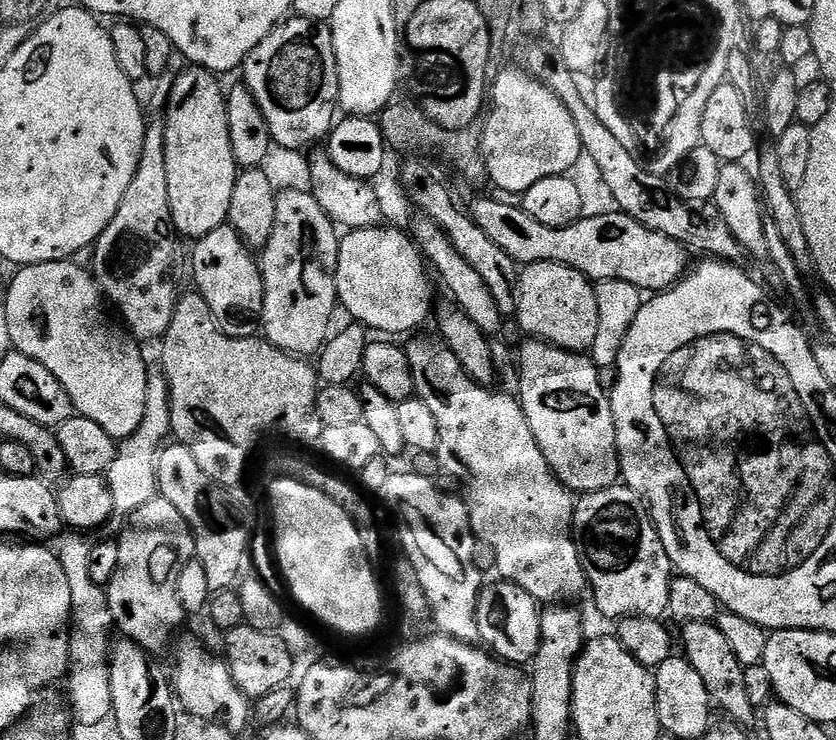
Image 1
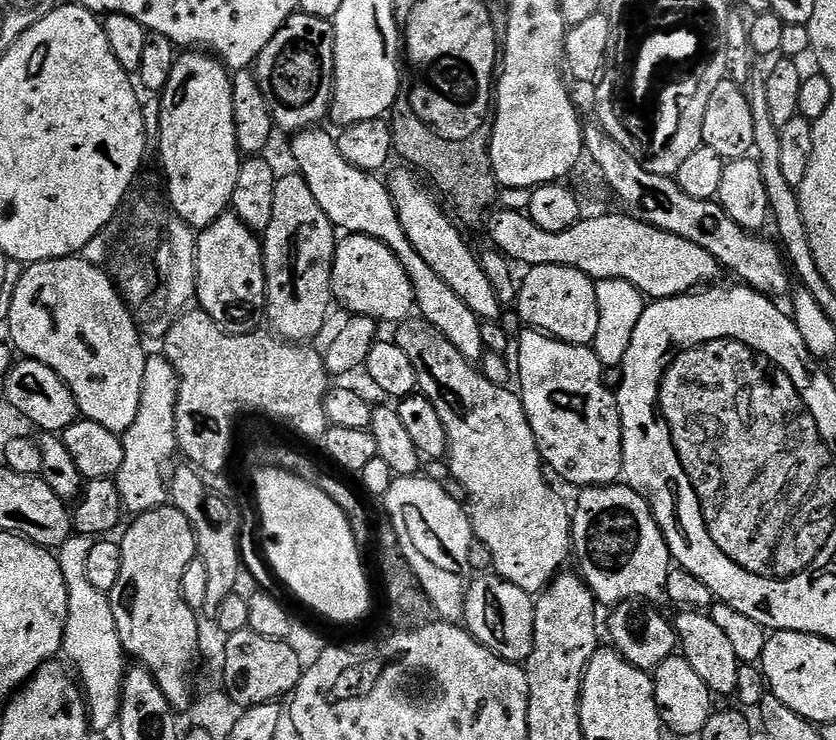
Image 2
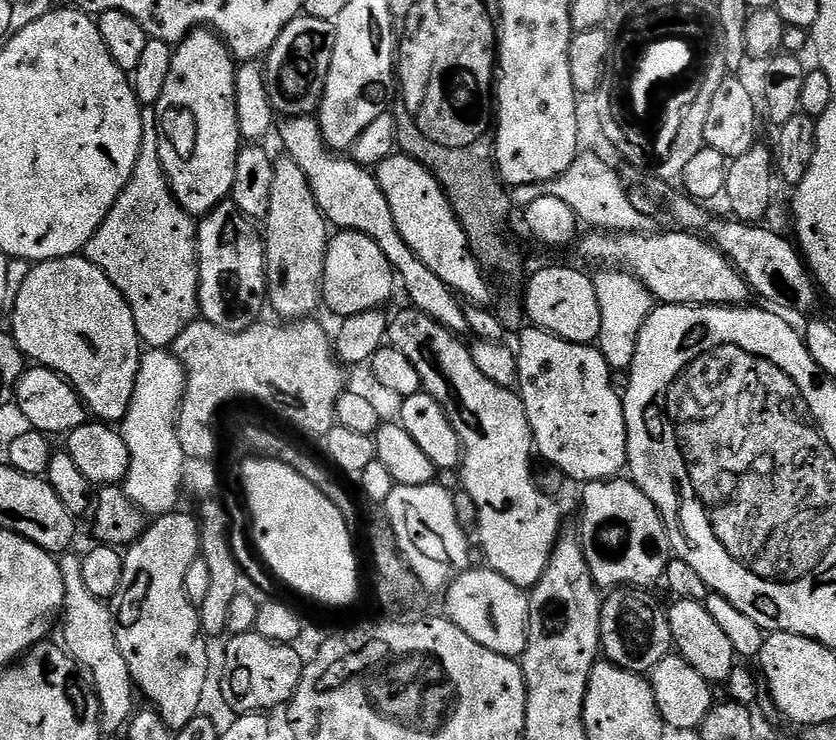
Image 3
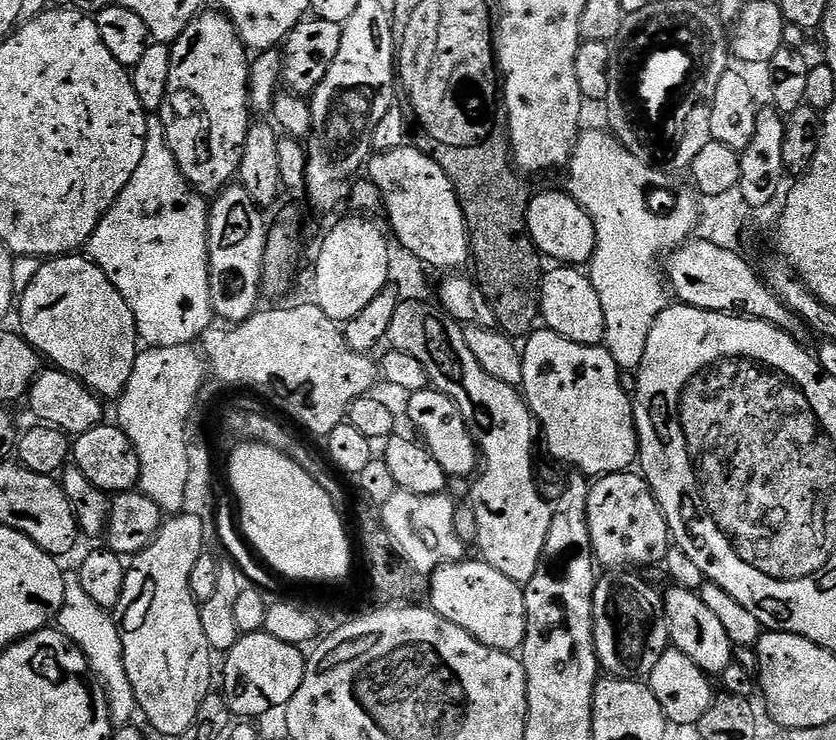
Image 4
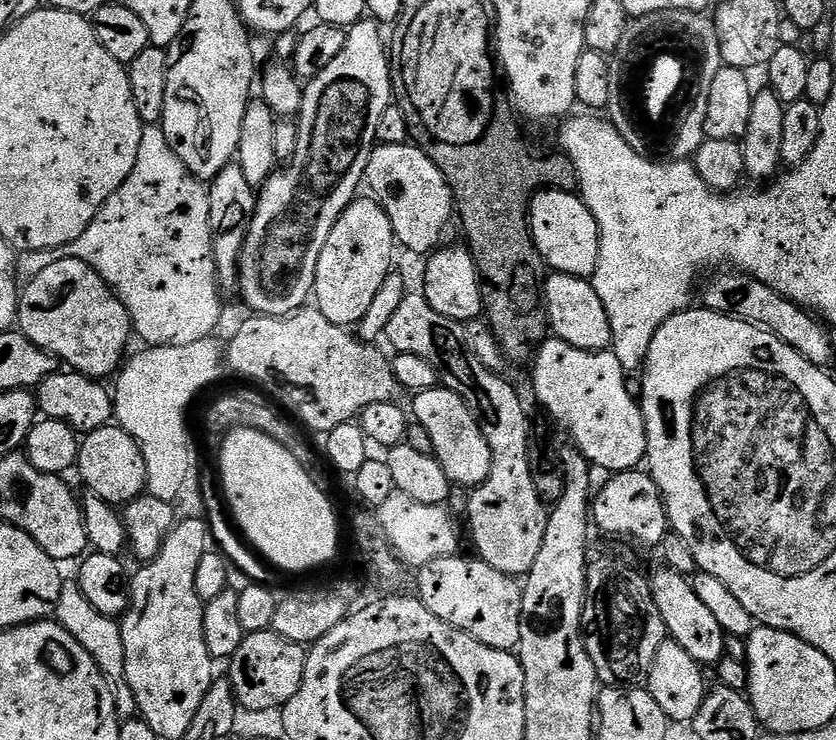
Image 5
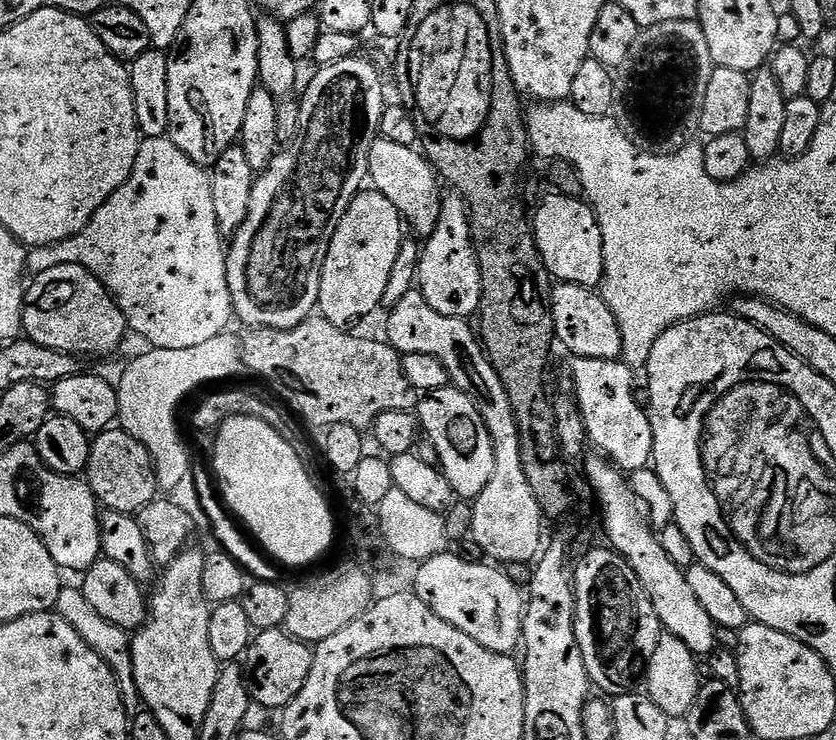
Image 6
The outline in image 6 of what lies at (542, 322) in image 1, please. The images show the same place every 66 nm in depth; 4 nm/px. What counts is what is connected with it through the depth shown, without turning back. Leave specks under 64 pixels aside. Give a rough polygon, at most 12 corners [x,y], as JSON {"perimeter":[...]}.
{"perimeter":[[583,284],[552,289],[556,339],[573,357],[614,360],[618,322]]}

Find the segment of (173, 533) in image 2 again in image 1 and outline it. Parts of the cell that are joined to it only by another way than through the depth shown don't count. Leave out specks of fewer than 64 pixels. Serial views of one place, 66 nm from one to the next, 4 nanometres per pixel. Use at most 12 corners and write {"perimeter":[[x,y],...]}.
{"perimeter":[[159,494],[127,513],[106,586],[119,635],[155,654],[186,614],[196,542]]}

